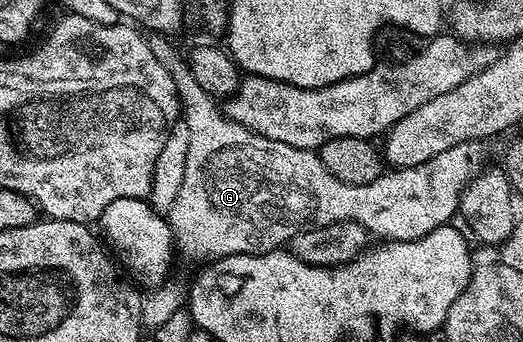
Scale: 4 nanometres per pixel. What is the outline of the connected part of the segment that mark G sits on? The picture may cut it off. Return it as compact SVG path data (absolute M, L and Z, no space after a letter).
M183 69L183 72L173 74L173 85L179 94L182 122L189 125L189 154L185 160L185 178L181 181L181 189L177 192L173 205L165 212L165 223L166 226L167 223L171 226L171 231L175 234L175 243L179 246L180 253L187 259L214 261L224 259L230 255L263 255L267 251L280 250L284 245L290 244L295 235L304 234L312 227L329 226L341 221L357 221L361 225L365 225L365 229L372 236L380 235L378 238L383 241L413 241L414 239L420 239L429 233L433 233L433 229L450 224L451 218L458 212L461 193L473 182L475 176L484 170L486 164L483 163L487 159L487 151L483 148L486 146L480 140L474 139L468 143L453 145L453 149L445 149L445 153L437 153L437 157L429 157L429 161L421 161L421 165L384 170L383 175L377 177L377 181L373 181L369 185L345 185L345 181L337 181L337 177L333 177L333 173L329 173L329 169L325 169L325 165L320 161L315 151L297 149L293 145L285 145L281 141L269 141L269 137L261 137L227 118L215 96L205 93L205 89L201 89L201 85L197 85L197 77L193 77L190 69Z

